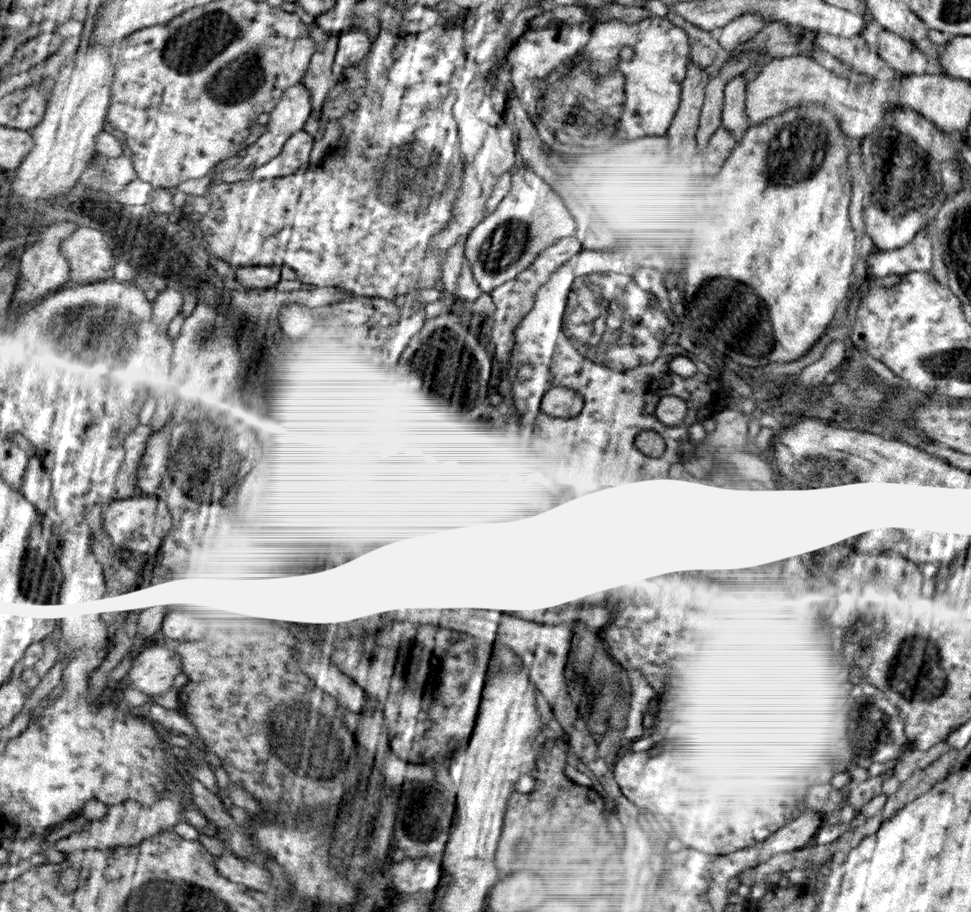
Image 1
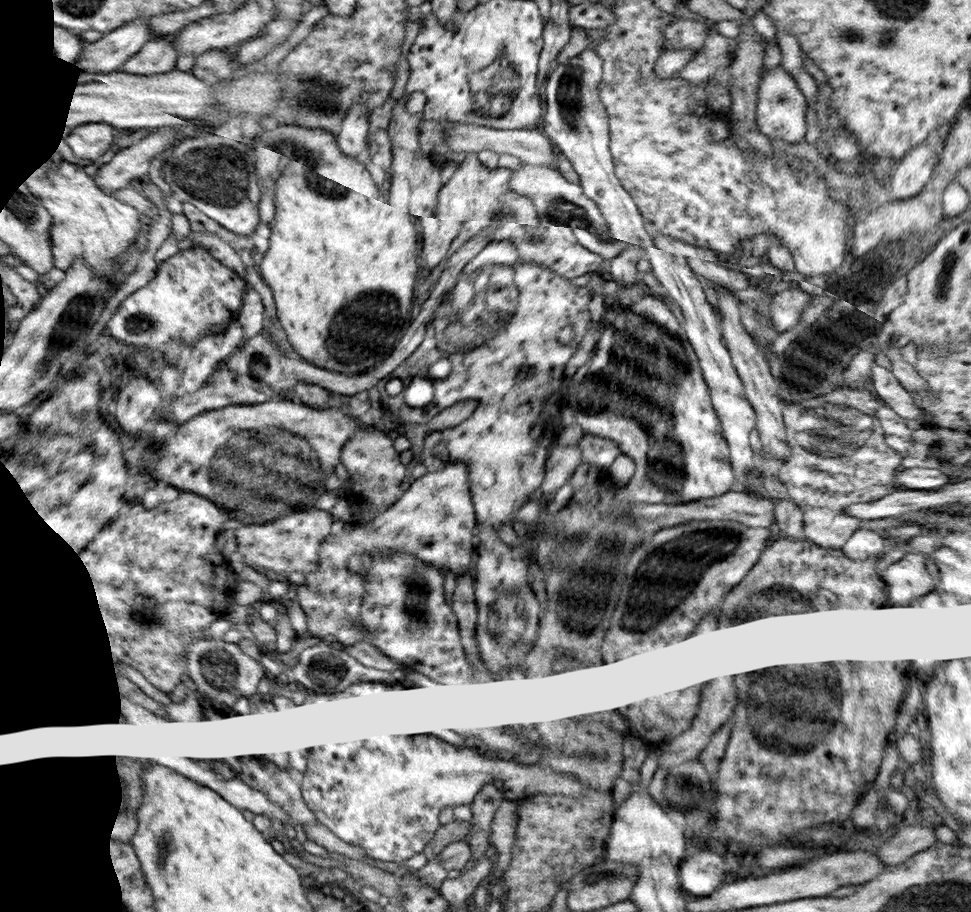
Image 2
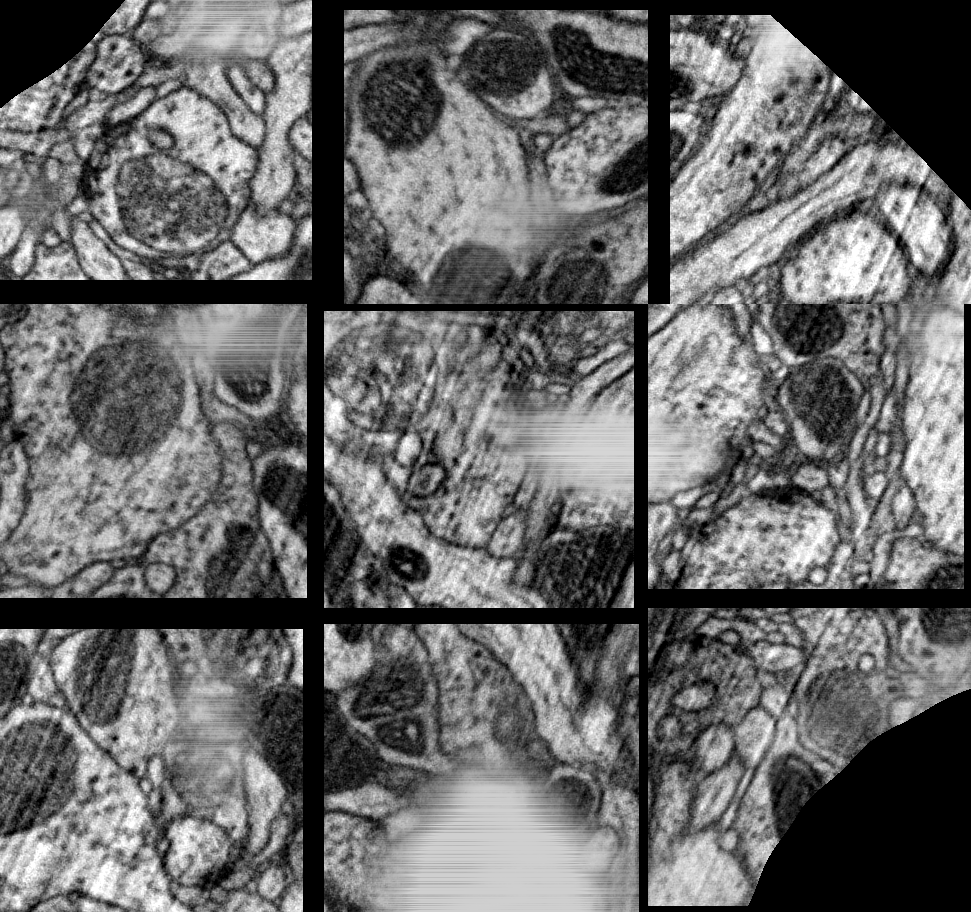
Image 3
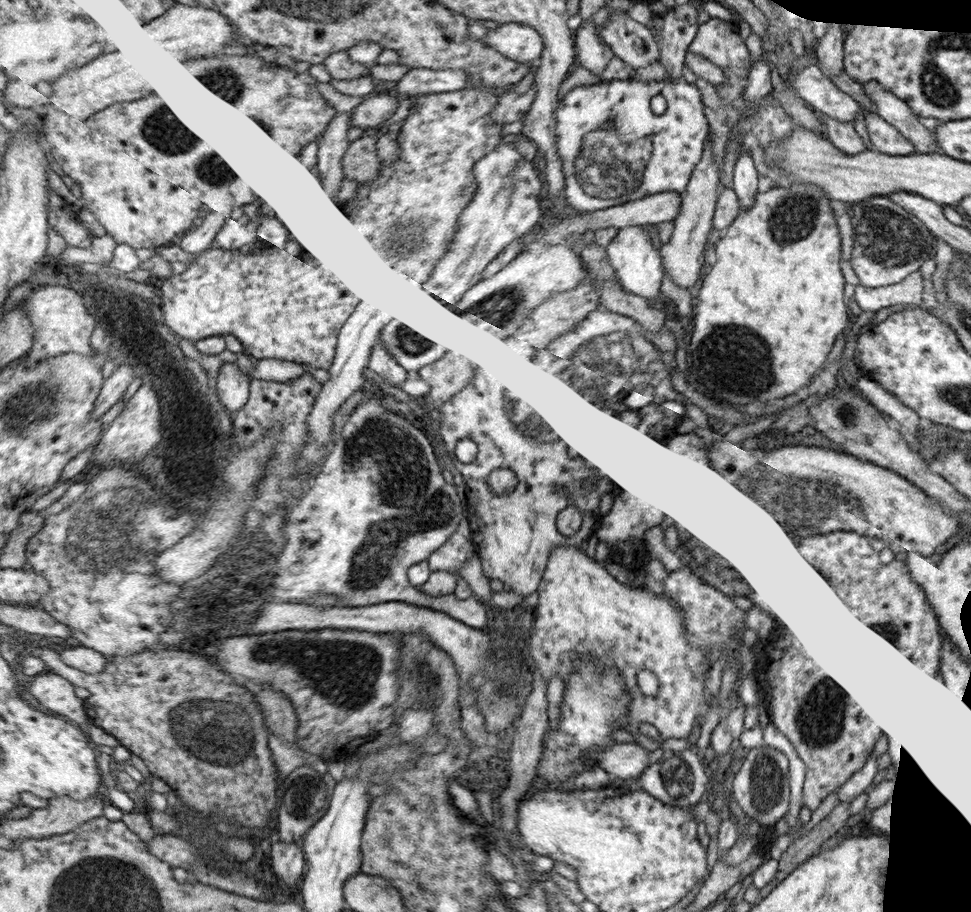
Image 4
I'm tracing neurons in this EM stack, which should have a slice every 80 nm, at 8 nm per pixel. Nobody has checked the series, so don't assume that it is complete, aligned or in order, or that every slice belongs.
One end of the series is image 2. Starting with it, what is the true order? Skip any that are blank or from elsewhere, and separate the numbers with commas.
2, 4, 1, 3

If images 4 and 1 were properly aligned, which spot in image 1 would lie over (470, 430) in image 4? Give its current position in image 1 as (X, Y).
(529, 351)

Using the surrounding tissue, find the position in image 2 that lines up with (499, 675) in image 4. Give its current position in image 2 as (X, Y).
(507, 597)

